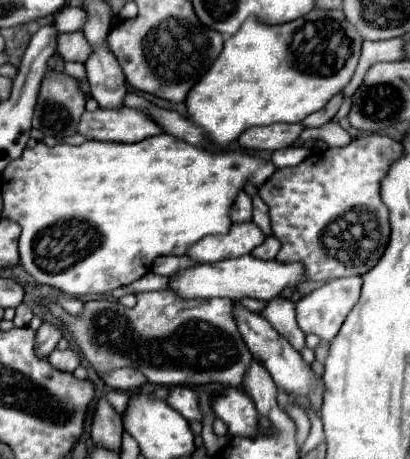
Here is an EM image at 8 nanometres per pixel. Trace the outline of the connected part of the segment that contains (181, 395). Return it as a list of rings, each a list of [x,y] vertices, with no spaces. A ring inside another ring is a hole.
[[[181,386],[181,390],[169,388],[169,396],[165,400],[171,408],[175,408],[179,414],[183,414],[189,422],[191,420],[201,420],[201,412],[199,412],[199,404],[197,404],[197,394],[187,388]]]

